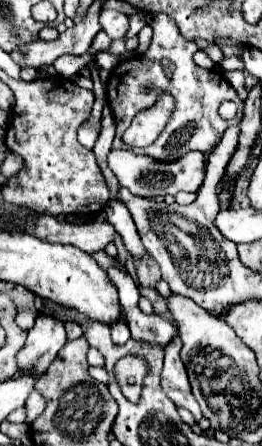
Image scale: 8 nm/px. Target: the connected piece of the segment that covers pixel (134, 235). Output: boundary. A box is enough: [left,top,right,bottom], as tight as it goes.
[106,199,144,257]

